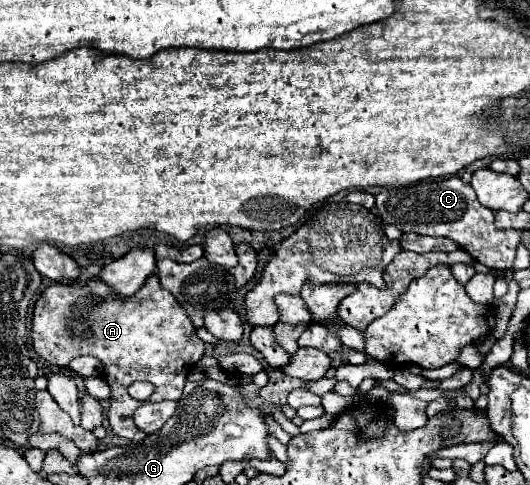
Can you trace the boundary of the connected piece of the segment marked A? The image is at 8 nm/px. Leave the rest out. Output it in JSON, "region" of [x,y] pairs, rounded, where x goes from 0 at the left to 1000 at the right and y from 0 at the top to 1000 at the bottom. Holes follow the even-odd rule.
{"region":[[[287,565],[279,573],[279,581],[253,610],[242,610],[242,614],[223,614],[208,598],[204,586],[196,586],[192,577],[181,577],[181,573],[162,577],[162,581],[143,577],[140,586],[98,586],[79,602],[79,610],[64,627],[57,693],[60,693],[60,718],[68,722],[68,730],[94,751],[125,755],[125,751],[132,751],[136,738],[155,734],[155,730],[177,734],[196,751],[196,784],[204,788],[204,796],[211,804],[208,841],[204,841],[204,874],[219,899],[242,903],[249,911],[272,907],[275,895],[268,887],[260,887],[249,866],[253,845],[258,845],[268,829],[242,816],[238,800],[257,784],[279,784],[294,796],[294,808],[287,812],[287,821],[275,827],[298,831],[302,825],[336,825],[343,812],[343,800],[351,792],[355,763],[366,759],[370,746],[385,734],[385,705],[370,693],[370,676],[362,672],[362,664],[355,664],[355,652],[347,647],[347,635],[340,635],[332,614],[325,614],[325,606],[317,606],[317,598],[309,598],[302,590],[294,565]],[[128,656],[166,660],[170,689],[162,693],[162,701],[147,697],[147,693],[132,693],[128,672],[125,672]]]}

